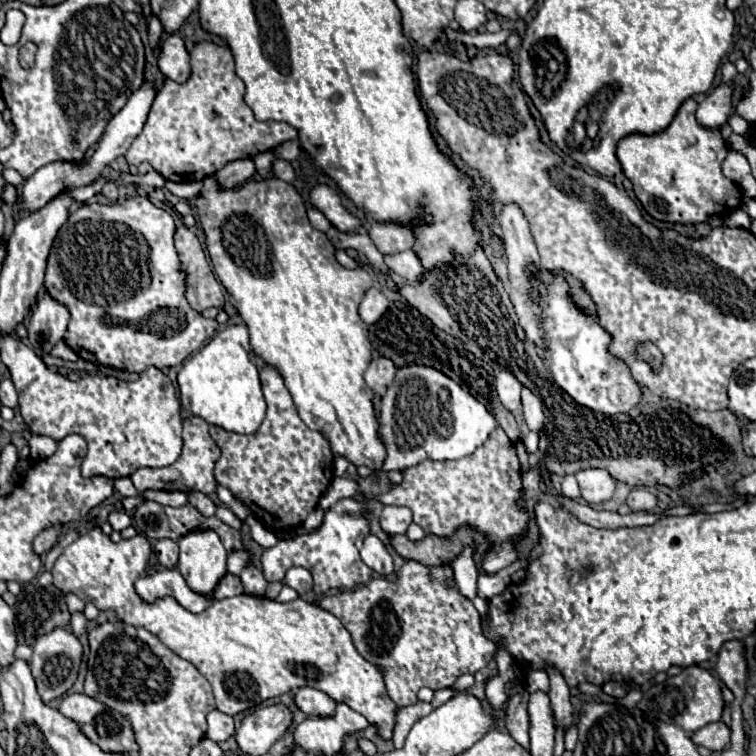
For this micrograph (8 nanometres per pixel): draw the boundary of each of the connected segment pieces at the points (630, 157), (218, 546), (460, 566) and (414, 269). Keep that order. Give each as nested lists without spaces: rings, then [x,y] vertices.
[[[685,99],[677,109],[673,121],[659,133],[643,135],[631,133],[617,143],[617,157],[623,167],[625,177],[633,183],[633,193],[645,207],[645,211],[667,223],[703,223],[711,215],[729,215],[741,207],[741,191],[721,173],[721,161],[729,153],[719,129],[705,129],[695,119],[697,103],[695,99]]]
[[[195,529],[177,539],[179,563],[177,569],[193,587],[193,591],[207,595],[217,587],[221,575],[227,573],[227,551],[211,529]]]
[[[465,545],[461,553],[451,561],[451,567],[455,571],[455,581],[459,591],[467,597],[473,599],[477,595],[477,565],[475,565],[475,547]]]
[[[409,249],[409,251],[403,251],[403,253],[397,253],[397,255],[385,255],[385,263],[391,271],[399,273],[401,277],[409,279],[409,281],[417,281],[423,267],[421,267],[421,261],[417,259],[417,255]]]

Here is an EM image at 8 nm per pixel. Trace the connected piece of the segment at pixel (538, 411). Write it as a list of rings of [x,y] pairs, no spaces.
[[[523,389],[523,417],[525,417],[525,423],[531,431],[539,433],[541,427],[543,427],[543,409],[541,409],[541,401],[529,391],[529,389]]]

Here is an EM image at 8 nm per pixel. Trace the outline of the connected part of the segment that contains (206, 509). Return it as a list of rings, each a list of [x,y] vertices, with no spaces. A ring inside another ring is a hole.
[[[191,493],[189,495],[189,503],[203,515],[203,517],[213,517],[217,505],[203,493]]]

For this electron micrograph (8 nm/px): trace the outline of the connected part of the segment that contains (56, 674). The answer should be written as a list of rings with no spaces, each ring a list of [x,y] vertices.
[[[55,629],[49,635],[43,635],[43,637],[37,639],[37,643],[33,645],[31,675],[37,683],[37,691],[43,699],[43,703],[49,703],[49,701],[57,699],[71,689],[71,685],[75,683],[77,673],[79,673],[81,655],[83,655],[83,647],[81,647],[79,639],[67,629]]]

